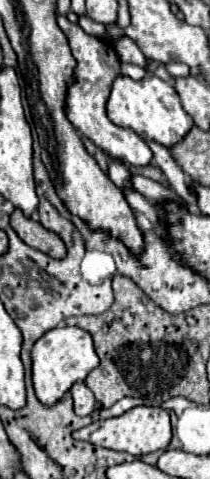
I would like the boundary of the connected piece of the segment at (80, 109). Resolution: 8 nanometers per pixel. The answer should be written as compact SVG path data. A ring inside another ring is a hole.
M65 16L57 18L61 30L65 32L71 52L77 60L77 68L75 68L75 82L69 86L67 92L67 118L69 122L83 134L87 136L97 148L101 148L103 152L109 154L109 158L125 162L129 166L149 166L153 164L153 152L147 146L145 140L137 138L137 134L133 134L133 130L125 130L119 126L113 126L113 122L109 122L107 116L107 98L111 94L111 84L115 78L121 76L121 68L119 68L119 56L113 48L113 44L105 44L103 40L89 36L87 32L81 30L81 26L71 24ZM109 54L111 54L111 62L109 62Z

